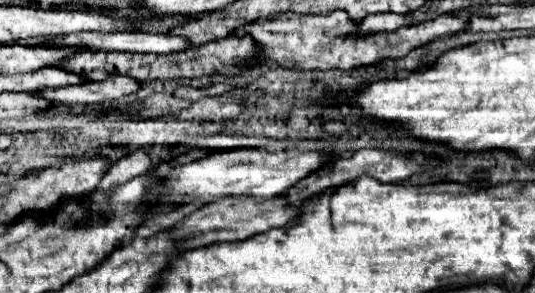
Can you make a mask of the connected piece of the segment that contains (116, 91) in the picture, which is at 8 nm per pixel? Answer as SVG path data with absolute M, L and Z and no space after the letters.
M114 75L112 79L104 79L104 81L88 81L84 85L40 91L40 95L52 101L54 105L60 105L60 103L64 105L76 105L76 103L100 105L100 103L108 103L120 97L128 97L136 93L138 89L140 89L140 83L136 79Z

